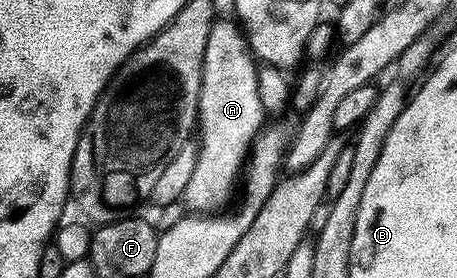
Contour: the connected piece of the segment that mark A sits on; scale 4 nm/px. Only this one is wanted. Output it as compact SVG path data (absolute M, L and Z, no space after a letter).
M214 21L207 38L197 105L199 134L201 130L198 160L183 197L185 206L193 212L217 212L220 206L228 204L233 189L236 186L238 189L253 141L267 122L265 109L259 100L258 59L249 49L244 29L233 22Z

